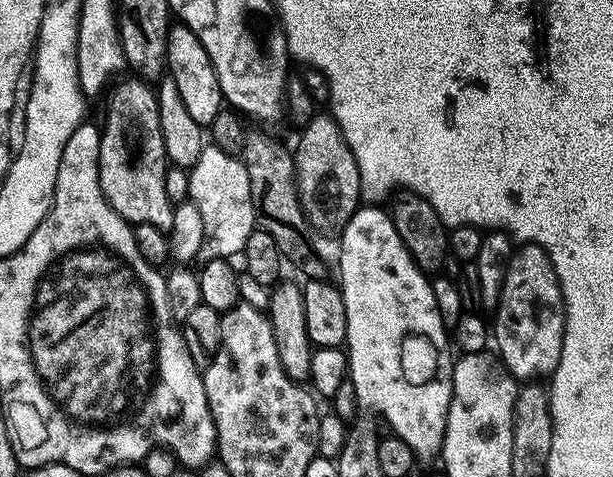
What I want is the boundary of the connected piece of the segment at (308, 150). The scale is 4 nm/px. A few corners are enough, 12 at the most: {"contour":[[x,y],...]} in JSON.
{"contour":[[331,114],[303,124],[296,187],[317,232],[361,206],[358,161]]}

